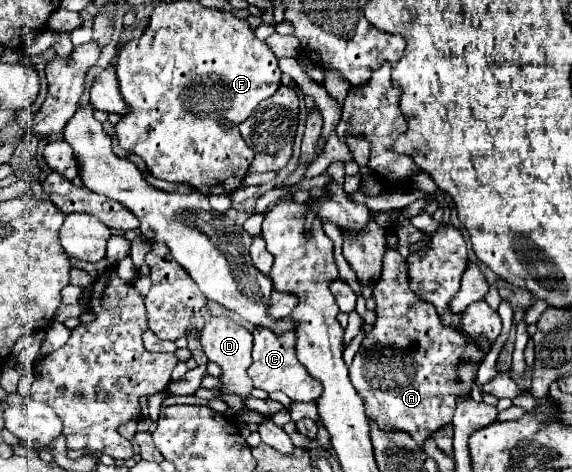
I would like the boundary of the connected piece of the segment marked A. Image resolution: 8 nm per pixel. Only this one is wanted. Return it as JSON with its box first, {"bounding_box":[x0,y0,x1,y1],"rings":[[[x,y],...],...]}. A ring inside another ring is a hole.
{"bounding_box":[349,250,484,444],"rings":[[[385,250],[383,272],[379,282],[375,284],[373,298],[377,302],[377,322],[373,326],[373,332],[367,334],[367,338],[363,340],[363,346],[355,356],[353,364],[349,366],[349,378],[365,400],[365,412],[369,418],[377,420],[381,428],[407,430],[417,440],[417,444],[423,444],[427,436],[451,422],[457,397],[470,396],[484,354],[477,344],[467,342],[461,332],[441,324],[433,304],[417,298],[411,292],[407,278],[407,262],[397,250]]]}

